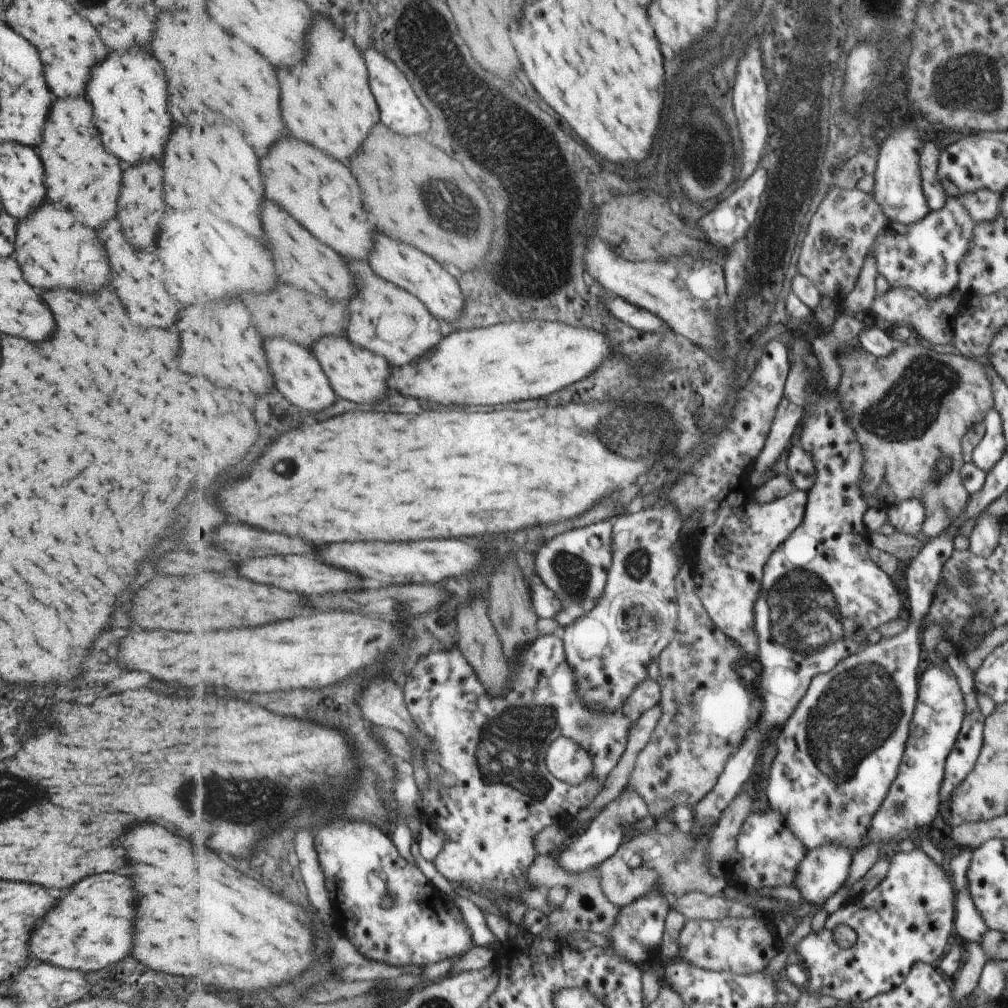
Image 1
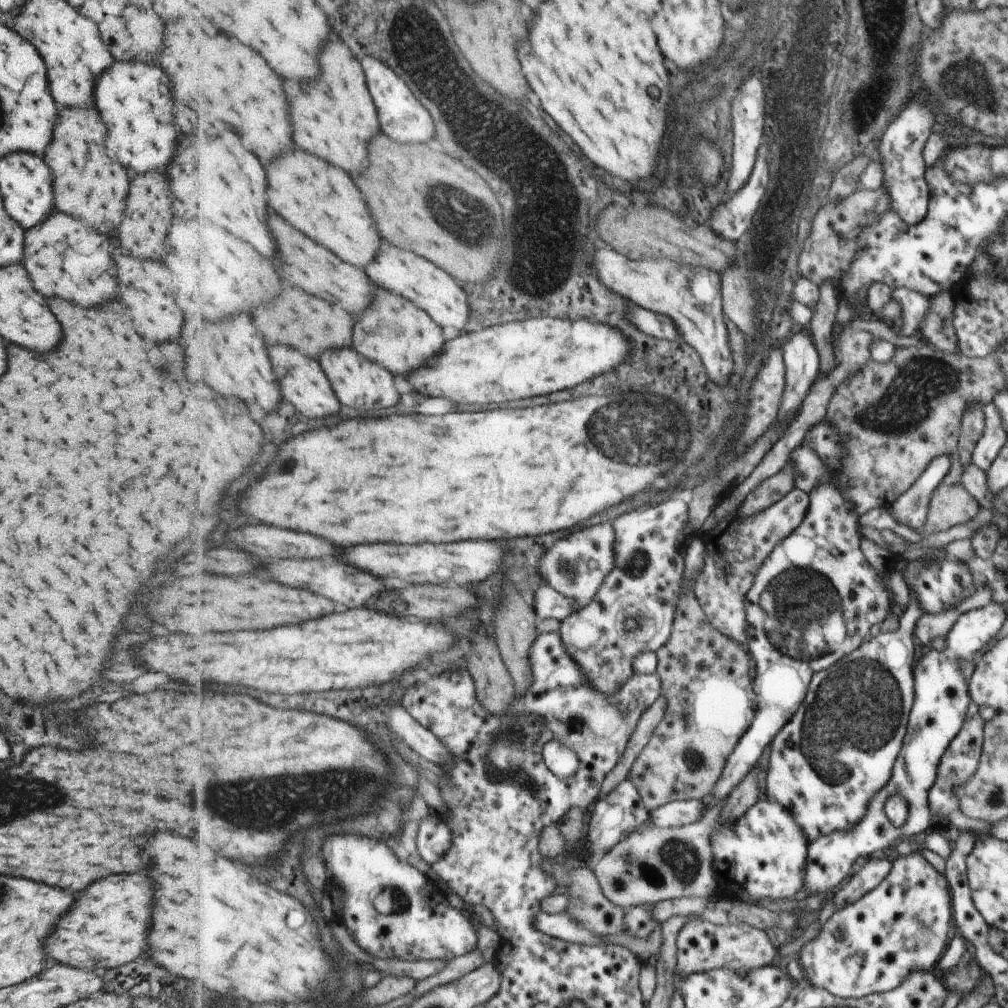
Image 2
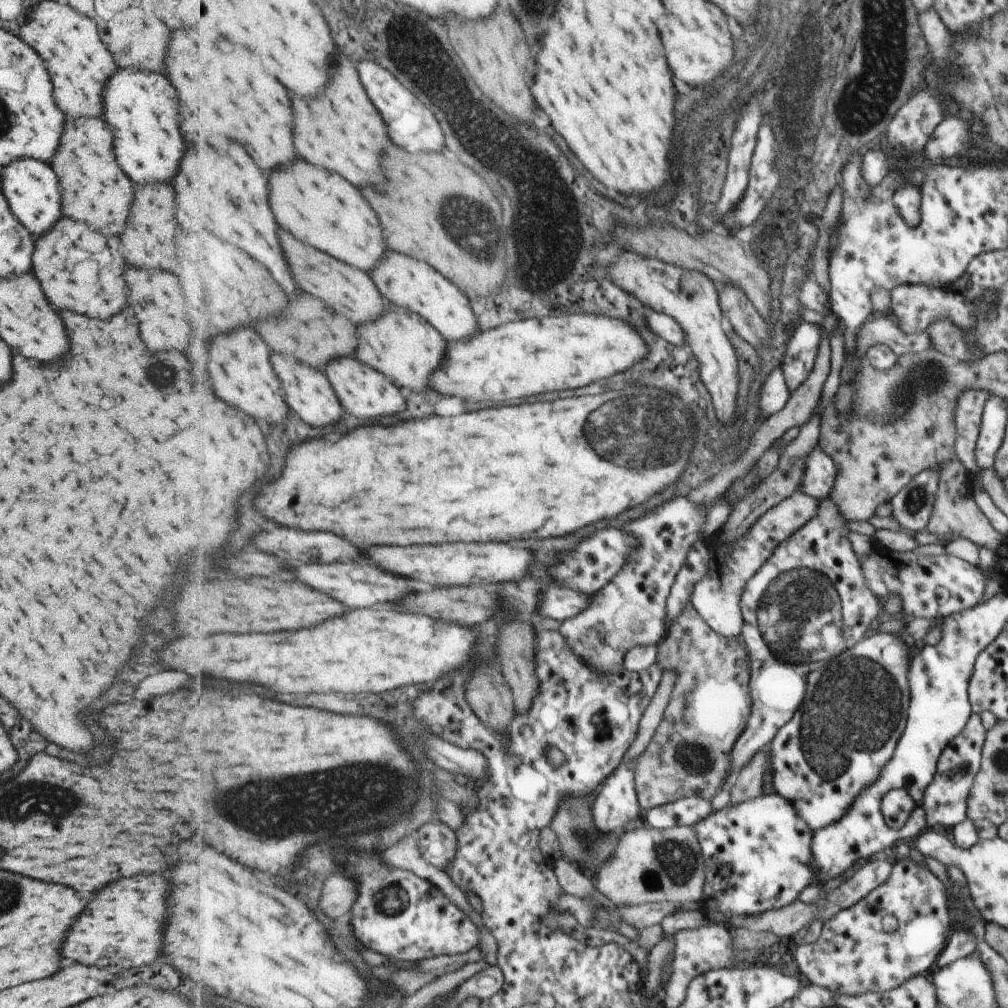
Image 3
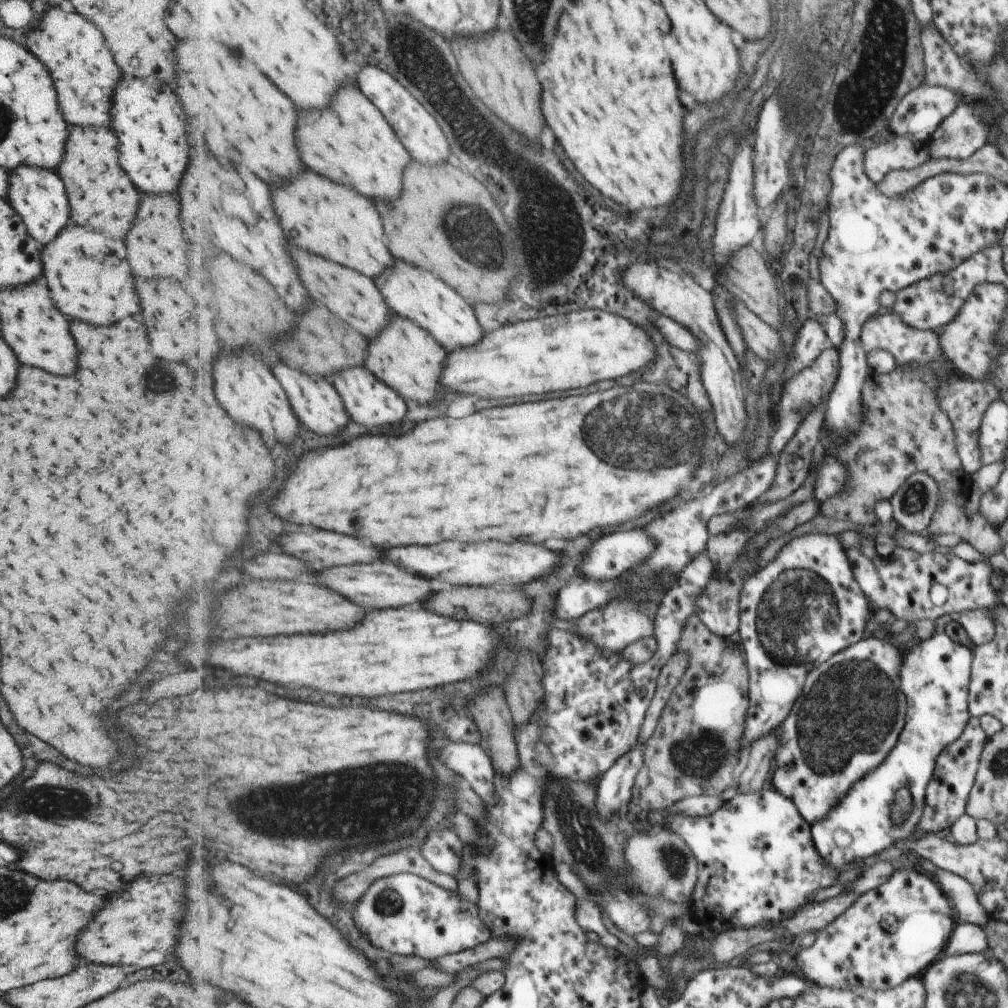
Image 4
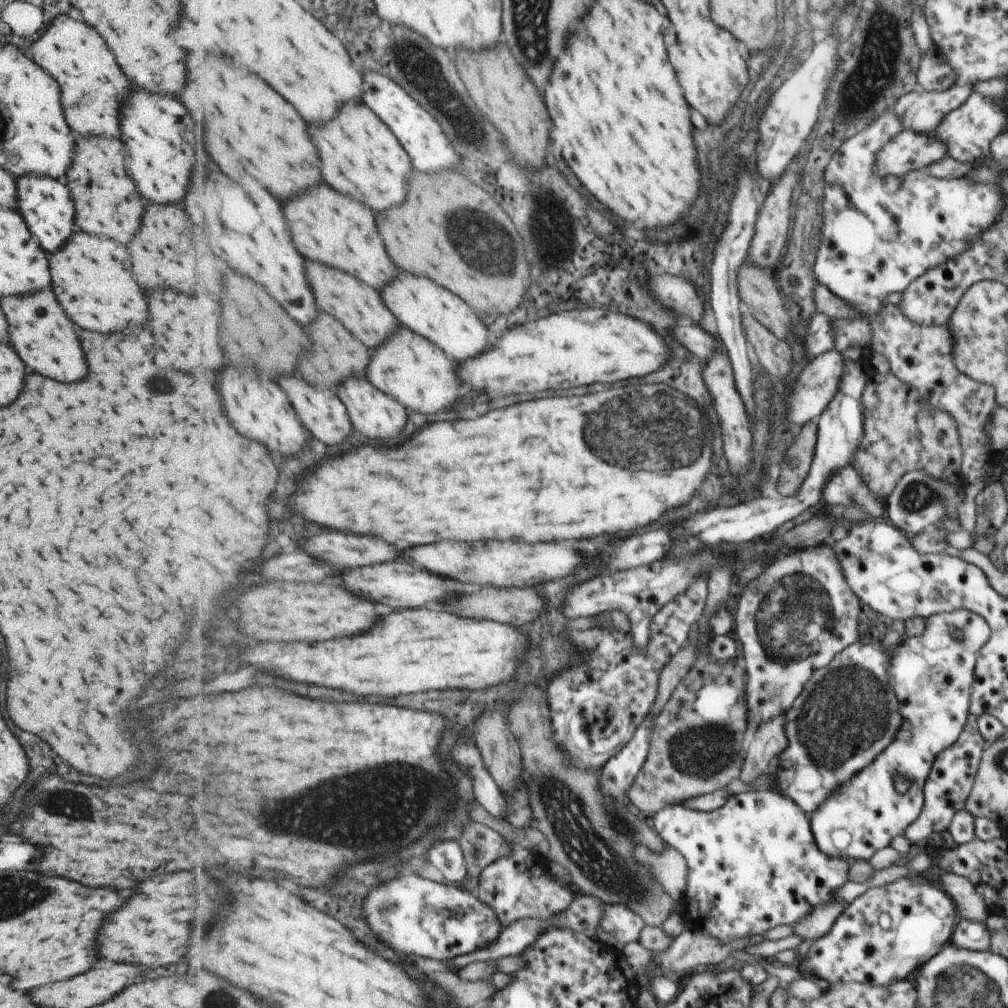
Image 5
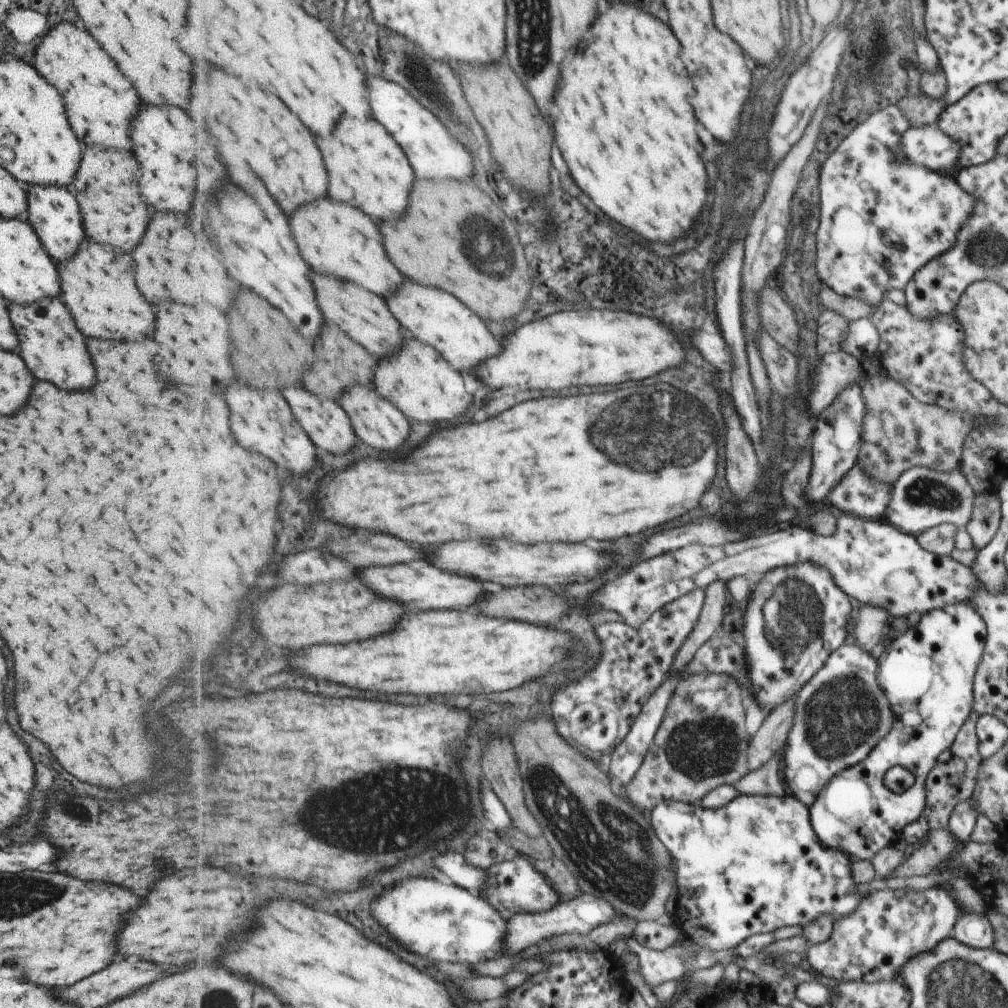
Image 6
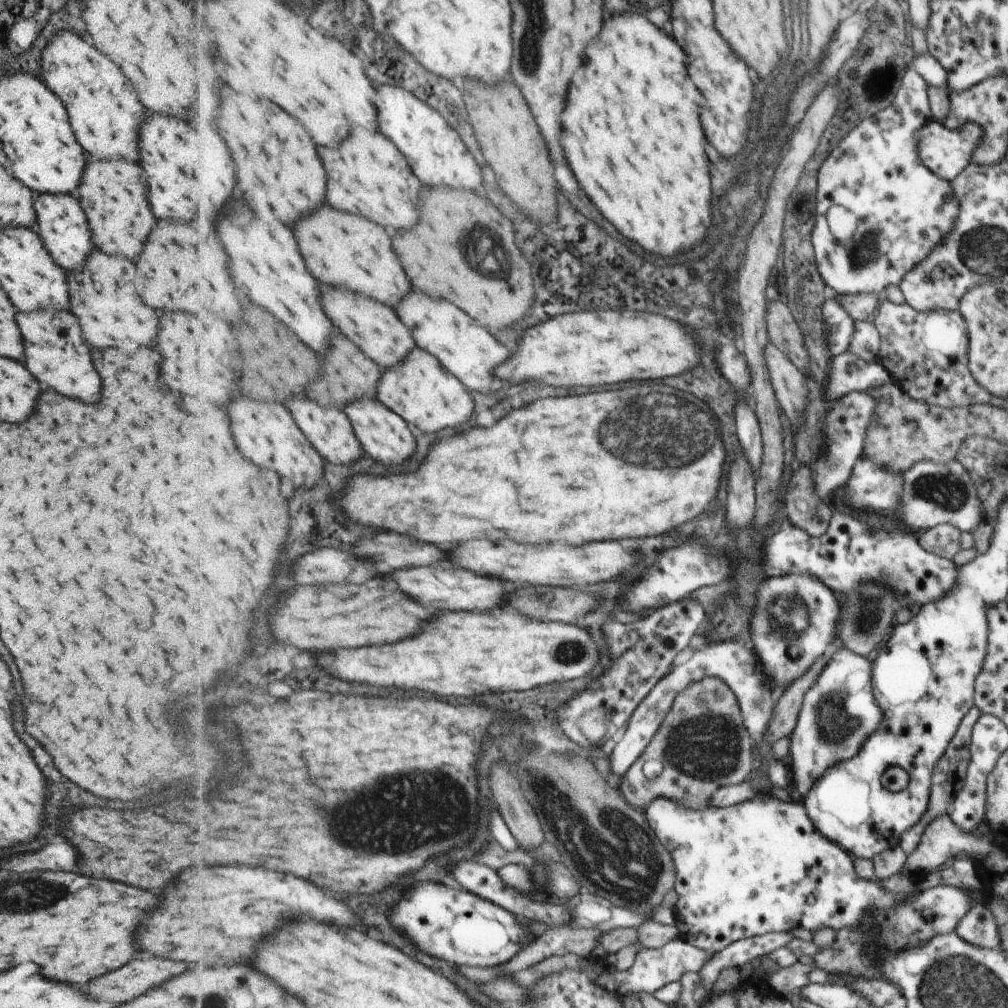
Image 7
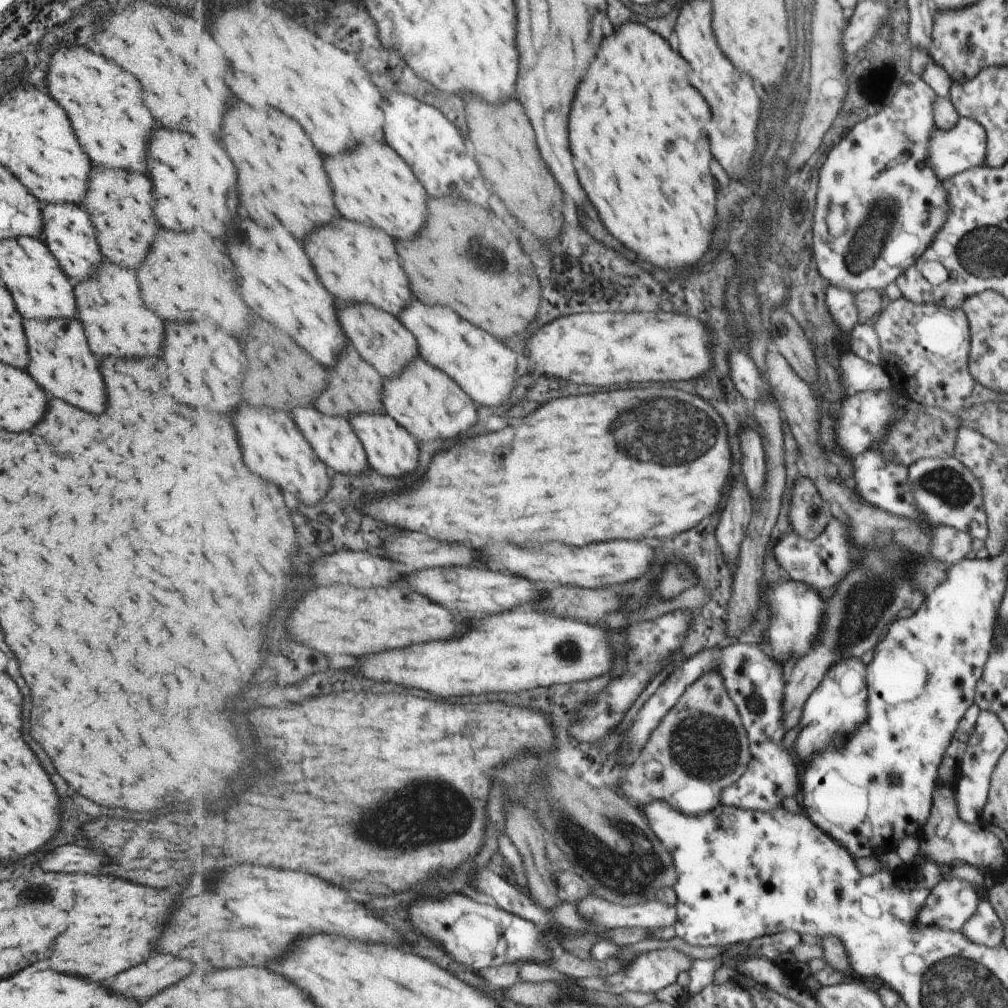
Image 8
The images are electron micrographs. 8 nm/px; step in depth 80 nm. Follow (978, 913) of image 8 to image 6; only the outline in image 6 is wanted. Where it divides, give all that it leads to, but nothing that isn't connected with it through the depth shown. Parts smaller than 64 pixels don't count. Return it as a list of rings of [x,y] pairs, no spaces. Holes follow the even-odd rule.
[[[963,913],[955,923],[954,936],[956,941],[974,949],[991,949],[994,944],[994,935],[985,915]]]

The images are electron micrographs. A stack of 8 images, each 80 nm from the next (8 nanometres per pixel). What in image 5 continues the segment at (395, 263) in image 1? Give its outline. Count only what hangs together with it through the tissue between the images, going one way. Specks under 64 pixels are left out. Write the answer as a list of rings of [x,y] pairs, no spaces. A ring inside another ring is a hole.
[[[401,272],[397,280],[383,288],[383,298],[405,327],[409,326],[411,330],[427,336],[429,340],[435,340],[435,344],[439,344],[439,348],[457,363],[481,354],[489,346],[489,330],[473,312],[473,308],[463,298],[459,298],[431,278]]]

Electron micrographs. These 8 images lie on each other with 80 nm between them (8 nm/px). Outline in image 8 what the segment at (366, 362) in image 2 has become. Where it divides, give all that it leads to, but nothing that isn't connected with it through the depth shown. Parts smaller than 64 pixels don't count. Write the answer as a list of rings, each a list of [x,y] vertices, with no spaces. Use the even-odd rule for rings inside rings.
[[[360,412],[348,417],[355,432],[362,440],[368,454],[368,462],[383,476],[411,476],[419,464],[419,448],[413,436],[398,420],[390,414]]]

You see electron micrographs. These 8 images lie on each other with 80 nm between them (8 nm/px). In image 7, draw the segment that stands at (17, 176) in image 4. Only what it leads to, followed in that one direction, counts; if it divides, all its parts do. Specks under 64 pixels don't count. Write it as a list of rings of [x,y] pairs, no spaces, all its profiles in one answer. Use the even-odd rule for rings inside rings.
[[[39,193],[35,194],[33,201],[35,213],[34,231],[42,240],[43,246],[49,256],[65,272],[74,271],[85,260],[87,252],[91,250],[91,238],[87,232],[85,216],[75,198],[63,194]]]

